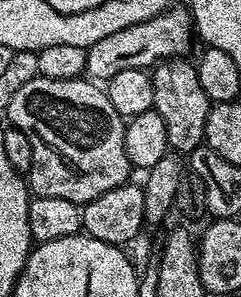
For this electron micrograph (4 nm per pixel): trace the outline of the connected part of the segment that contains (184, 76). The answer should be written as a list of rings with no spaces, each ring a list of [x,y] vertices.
[[[164,60],[151,73],[155,91],[153,108],[159,115],[163,115],[170,150],[181,155],[188,155],[191,150],[197,149],[204,142],[211,104],[207,91],[203,91],[203,86],[199,83],[196,64],[192,60],[187,60]]]

